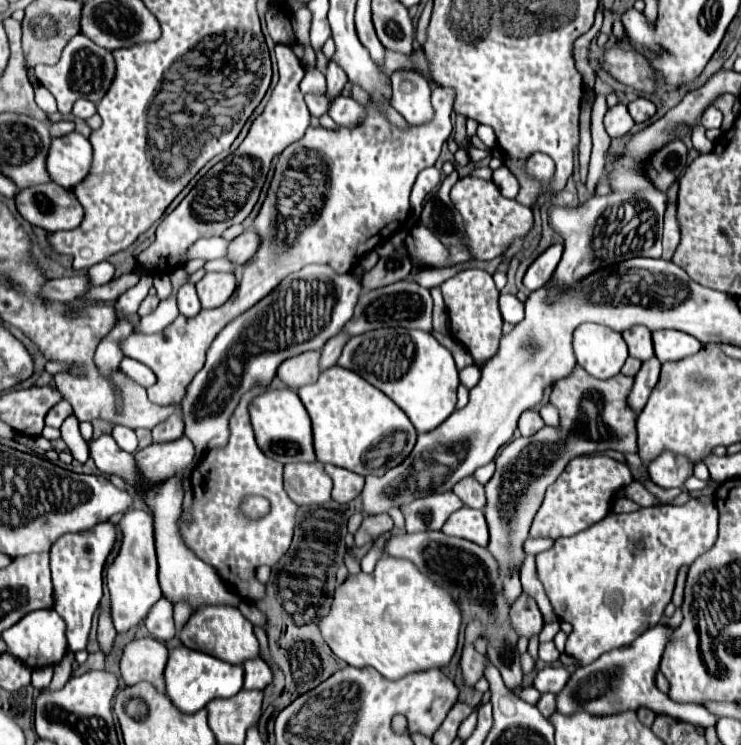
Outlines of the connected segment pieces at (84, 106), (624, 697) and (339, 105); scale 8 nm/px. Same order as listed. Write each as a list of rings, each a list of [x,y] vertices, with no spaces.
[[[77,100],[75,104],[73,104],[73,110],[71,110],[71,114],[75,116],[75,118],[91,118],[93,114],[95,114],[97,110],[95,110],[95,104],[93,102],[89,102],[89,100]]]
[[[661,622],[655,628],[649,628],[647,632],[643,632],[637,640],[633,640],[633,644],[607,652],[589,666],[577,666],[569,678],[569,684],[565,684],[565,688],[555,694],[555,712],[571,714],[571,712],[583,710],[593,714],[617,714],[629,708],[637,710],[643,706],[653,710],[655,714],[669,714],[673,718],[693,722],[703,728],[715,726],[719,718],[711,714],[705,706],[675,704],[673,700],[669,700],[667,694],[659,692],[655,686],[655,674],[659,670],[659,662],[661,662],[665,644],[669,640],[669,634],[671,630]]]
[[[339,96],[333,100],[333,104],[329,108],[329,116],[339,126],[357,126],[365,120],[365,108],[349,96]]]

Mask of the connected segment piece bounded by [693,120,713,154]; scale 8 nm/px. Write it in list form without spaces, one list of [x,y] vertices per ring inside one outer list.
[[[701,120],[697,122],[697,126],[695,126],[695,130],[693,130],[693,146],[695,146],[701,154],[707,154],[707,152],[713,150],[713,144],[707,140],[707,136],[705,136],[705,126],[701,124]]]

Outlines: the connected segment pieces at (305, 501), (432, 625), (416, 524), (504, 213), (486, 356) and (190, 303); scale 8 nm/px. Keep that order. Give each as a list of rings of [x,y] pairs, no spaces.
[[[321,462],[285,464],[285,490],[299,506],[325,504],[331,500],[331,480]]]
[[[383,556],[371,574],[349,574],[347,580],[335,588],[329,614],[319,620],[319,632],[337,658],[357,668],[371,666],[389,680],[399,680],[411,672],[447,666],[457,648],[459,628],[461,610],[451,594],[421,574],[413,562],[391,556]]]
[[[441,492],[403,504],[401,512],[405,516],[407,532],[425,532],[425,530],[441,530],[451,512],[459,510],[461,506],[463,502],[453,492]]]
[[[475,176],[461,178],[451,190],[451,200],[465,220],[467,244],[477,260],[493,260],[501,256],[513,240],[527,236],[533,228],[533,210],[517,204],[515,200],[503,198],[491,180],[481,180]]]
[[[477,268],[463,270],[445,280],[441,284],[441,292],[449,312],[449,328],[453,338],[457,338],[469,350],[475,364],[485,364],[487,360],[491,360],[497,354],[501,340],[501,326],[503,326],[503,318],[497,306],[499,292],[495,288],[491,274]]]
[[[193,284],[181,286],[181,290],[177,294],[177,304],[179,304],[179,312],[183,316],[195,316],[201,310],[201,304],[199,304],[199,298],[197,298]]]

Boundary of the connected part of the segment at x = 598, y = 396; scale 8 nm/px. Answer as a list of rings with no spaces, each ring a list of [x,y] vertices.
[[[575,366],[573,372],[565,380],[559,380],[555,384],[553,392],[551,392],[551,402],[553,402],[553,406],[557,406],[559,416],[561,416],[559,428],[545,426],[531,438],[519,436],[513,442],[509,442],[507,446],[503,446],[499,456],[495,458],[497,470],[495,470],[493,478],[485,484],[485,492],[487,492],[485,518],[487,518],[489,534],[491,534],[487,550],[499,562],[503,592],[505,592],[509,604],[513,604],[513,600],[521,594],[521,582],[519,582],[517,568],[521,566],[521,560],[525,558],[523,542],[529,538],[531,522],[537,514],[537,508],[541,506],[541,500],[543,500],[543,494],[545,494],[547,486],[551,486],[557,480],[557,476],[561,474],[561,470],[565,470],[569,460],[573,460],[575,456],[581,456],[581,454],[595,452],[595,450],[599,450],[599,452],[615,450],[619,454],[637,454],[637,430],[635,430],[637,414],[627,404],[627,396],[631,392],[631,388],[633,388],[633,378],[631,376],[617,374],[609,380],[597,380],[597,378],[589,376],[581,366]]]

